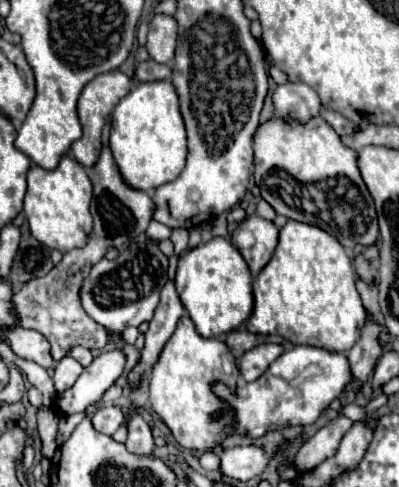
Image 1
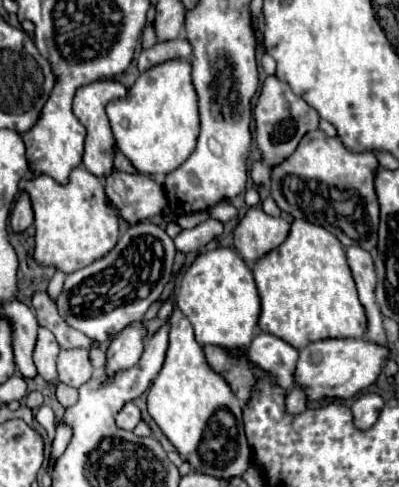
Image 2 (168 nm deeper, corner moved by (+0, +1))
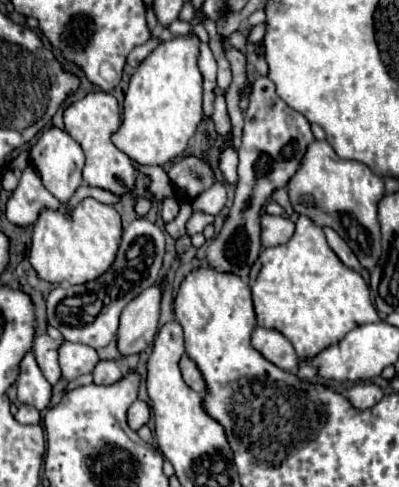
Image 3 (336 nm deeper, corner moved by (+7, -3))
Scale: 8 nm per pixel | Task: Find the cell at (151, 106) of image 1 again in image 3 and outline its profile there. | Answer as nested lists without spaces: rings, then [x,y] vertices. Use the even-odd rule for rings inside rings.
[[[193,35],[161,43],[133,73],[123,101],[123,119],[113,143],[139,165],[165,165],[179,157],[195,135],[203,111],[203,79],[197,67],[199,39]]]

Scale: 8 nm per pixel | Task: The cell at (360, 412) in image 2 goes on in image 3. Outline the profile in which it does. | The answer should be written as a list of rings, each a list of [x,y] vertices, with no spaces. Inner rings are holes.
[[[353,385],[347,391],[347,399],[353,403],[353,407],[357,407],[359,411],[365,411],[369,407],[373,407],[375,403],[379,403],[383,397],[381,389],[377,385]]]

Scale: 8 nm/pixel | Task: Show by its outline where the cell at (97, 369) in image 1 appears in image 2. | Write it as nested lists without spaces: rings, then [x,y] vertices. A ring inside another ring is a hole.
[[[142,321],[128,325],[108,347],[108,361],[106,361],[106,371],[112,375],[116,371],[128,369],[138,363],[142,351],[144,351],[144,339],[146,339],[148,329],[144,327]]]

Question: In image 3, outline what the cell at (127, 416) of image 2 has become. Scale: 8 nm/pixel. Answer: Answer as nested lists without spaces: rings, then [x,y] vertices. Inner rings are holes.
[[[135,401],[127,411],[127,423],[133,431],[137,431],[141,425],[149,421],[149,405],[145,401]]]

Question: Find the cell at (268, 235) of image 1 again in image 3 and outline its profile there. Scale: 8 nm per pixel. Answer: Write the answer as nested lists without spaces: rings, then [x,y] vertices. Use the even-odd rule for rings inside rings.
[[[263,215],[261,217],[261,243],[263,247],[275,247],[283,245],[291,239],[295,231],[295,225],[287,217],[275,217],[275,215]]]

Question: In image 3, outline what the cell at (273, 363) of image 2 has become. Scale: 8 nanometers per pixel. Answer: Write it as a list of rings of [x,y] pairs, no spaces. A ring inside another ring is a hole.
[[[255,327],[251,335],[251,345],[273,365],[281,367],[283,371],[297,373],[297,353],[279,331]]]

